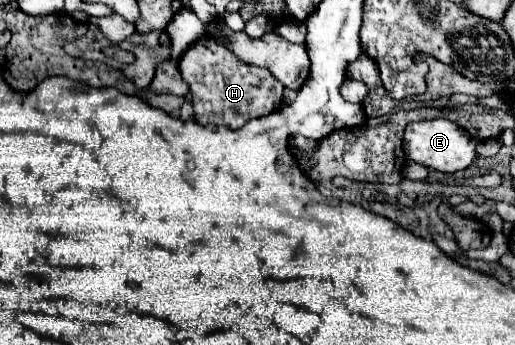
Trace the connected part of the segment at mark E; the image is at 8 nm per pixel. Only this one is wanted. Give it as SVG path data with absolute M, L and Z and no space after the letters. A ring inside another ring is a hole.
M431 119L431 121L415 121L407 125L405 137L403 137L403 149L407 157L419 165L425 165L429 169L441 171L441 173L455 173L467 169L477 153L475 153L475 139L465 131L459 129L455 123L447 119Z

